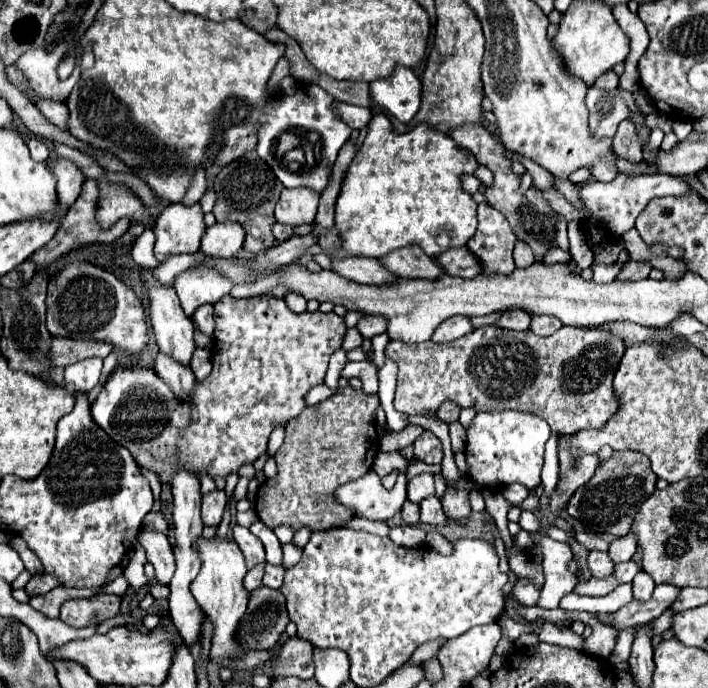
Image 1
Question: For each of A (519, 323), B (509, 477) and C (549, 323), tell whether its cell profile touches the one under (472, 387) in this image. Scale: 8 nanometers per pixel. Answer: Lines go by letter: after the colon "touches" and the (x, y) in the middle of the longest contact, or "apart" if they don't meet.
A: touches (511, 328)
B: touches (520, 410)
C: touches (544, 336)

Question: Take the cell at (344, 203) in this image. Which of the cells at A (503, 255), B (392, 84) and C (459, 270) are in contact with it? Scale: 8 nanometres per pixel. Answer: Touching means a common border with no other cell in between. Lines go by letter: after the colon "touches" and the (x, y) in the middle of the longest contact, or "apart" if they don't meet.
A: touches (476, 224)
B: touches (383, 111)
C: touches (449, 249)

